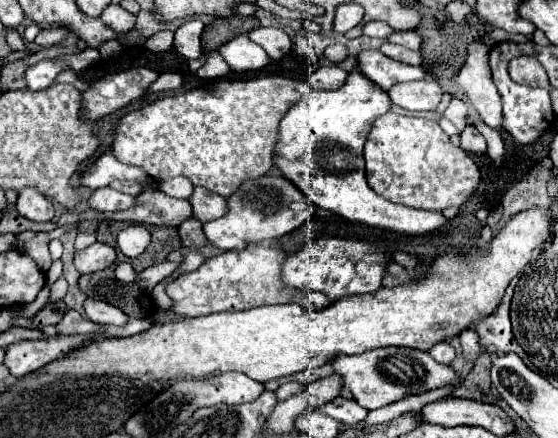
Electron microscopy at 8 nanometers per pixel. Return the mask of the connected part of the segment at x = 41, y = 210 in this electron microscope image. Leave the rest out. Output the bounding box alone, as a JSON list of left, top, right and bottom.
[16,186,54,222]

